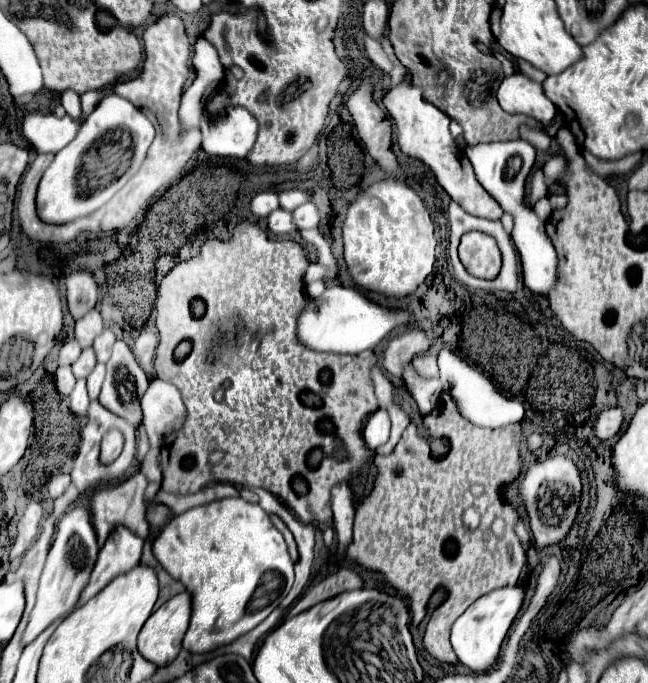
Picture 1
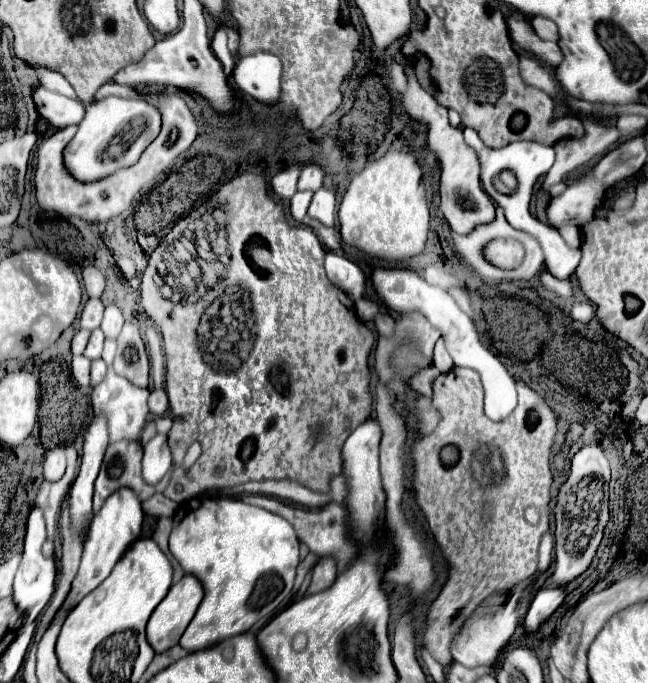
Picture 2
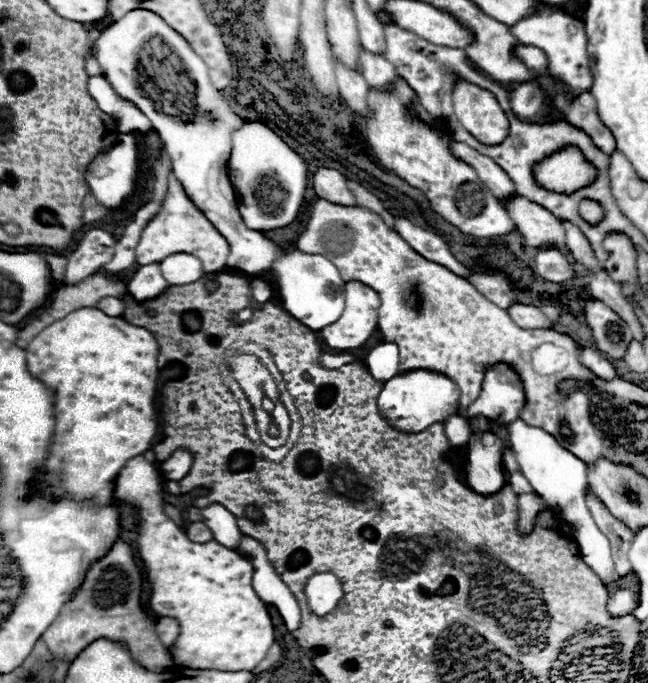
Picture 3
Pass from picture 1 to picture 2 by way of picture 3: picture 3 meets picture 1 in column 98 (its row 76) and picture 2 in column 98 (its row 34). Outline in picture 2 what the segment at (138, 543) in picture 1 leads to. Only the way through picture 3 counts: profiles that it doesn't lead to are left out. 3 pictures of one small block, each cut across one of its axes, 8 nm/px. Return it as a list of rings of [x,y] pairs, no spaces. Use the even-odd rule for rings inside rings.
[[[120,488],[118,492],[114,492],[102,506],[102,510],[94,516],[90,530],[88,530],[88,538],[84,542],[84,552],[82,552],[82,560],[80,560],[80,568],[76,574],[76,580],[72,582],[72,588],[64,600],[64,606],[58,610],[58,614],[66,608],[74,608],[86,594],[90,594],[94,588],[100,586],[100,582],[112,572],[114,564],[122,558],[122,554],[126,552],[126,548],[138,540],[140,532],[142,532],[142,522],[144,522],[144,512],[140,506],[140,500],[136,498],[136,494],[128,488]]]

